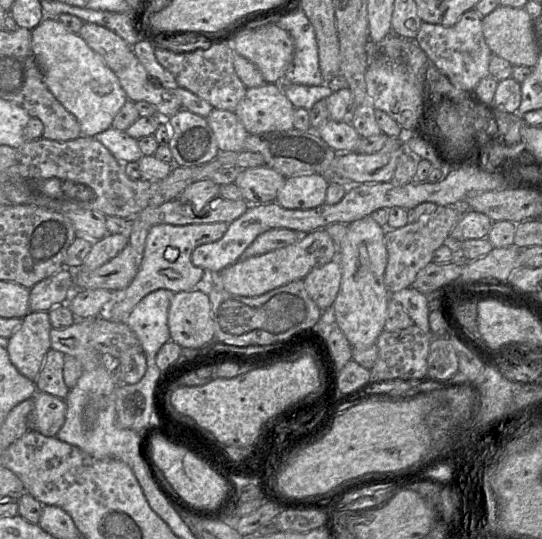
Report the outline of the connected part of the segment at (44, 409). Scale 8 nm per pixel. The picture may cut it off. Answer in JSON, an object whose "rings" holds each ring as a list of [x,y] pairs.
{"rings":[[[45,392],[34,397],[35,430],[46,437],[55,437],[65,422],[66,402]]]}

